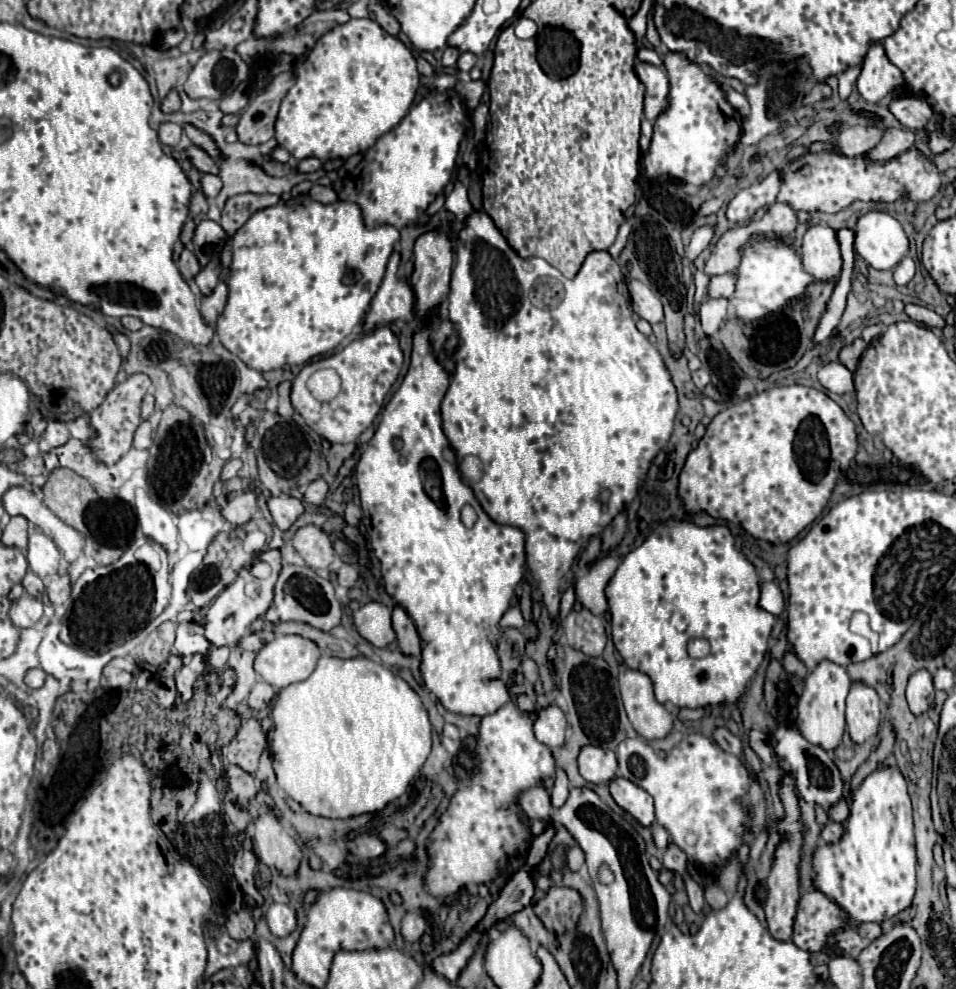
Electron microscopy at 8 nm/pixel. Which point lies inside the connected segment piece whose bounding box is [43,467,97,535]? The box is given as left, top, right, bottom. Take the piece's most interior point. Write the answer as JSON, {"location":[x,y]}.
{"location":[65,493]}

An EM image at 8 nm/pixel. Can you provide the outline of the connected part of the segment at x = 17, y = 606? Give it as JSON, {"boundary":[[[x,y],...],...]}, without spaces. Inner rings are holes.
{"boundary":[[[21,597],[17,601],[13,601],[11,609],[9,609],[9,619],[17,629],[25,629],[25,627],[33,627],[43,615],[43,603],[35,597]]]}

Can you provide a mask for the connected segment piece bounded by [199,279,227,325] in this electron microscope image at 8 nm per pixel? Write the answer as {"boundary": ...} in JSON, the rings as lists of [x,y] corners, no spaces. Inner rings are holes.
{"boundary":[[[221,279],[219,285],[213,289],[213,293],[209,297],[199,299],[199,311],[201,311],[207,325],[215,325],[215,321],[221,315],[225,303],[227,303],[227,285]]]}

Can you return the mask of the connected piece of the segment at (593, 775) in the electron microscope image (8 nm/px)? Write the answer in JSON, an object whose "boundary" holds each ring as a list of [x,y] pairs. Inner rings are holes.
{"boundary":[[[585,745],[579,753],[579,771],[589,783],[609,783],[615,777],[617,757],[611,749]]]}

